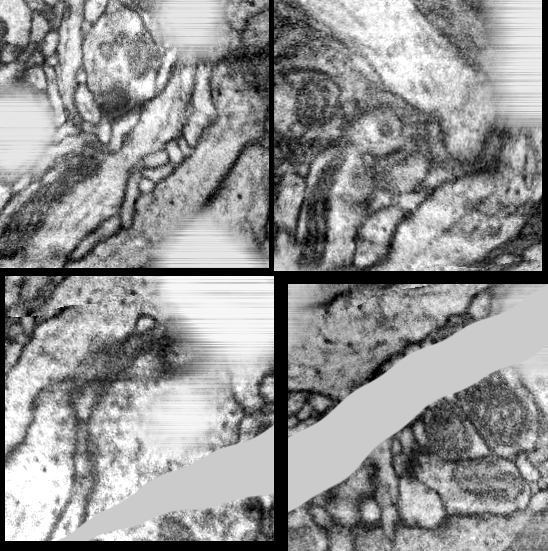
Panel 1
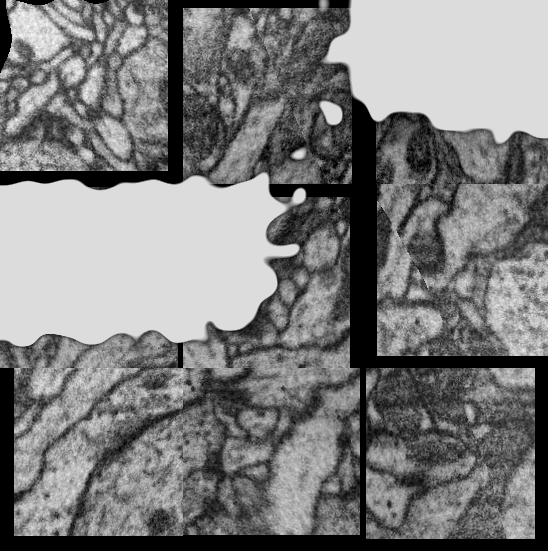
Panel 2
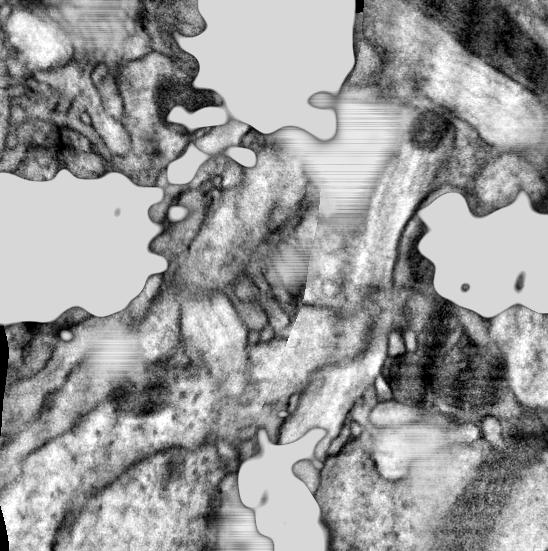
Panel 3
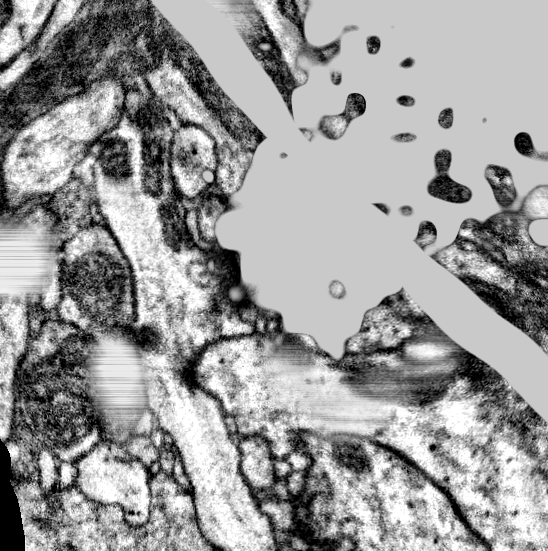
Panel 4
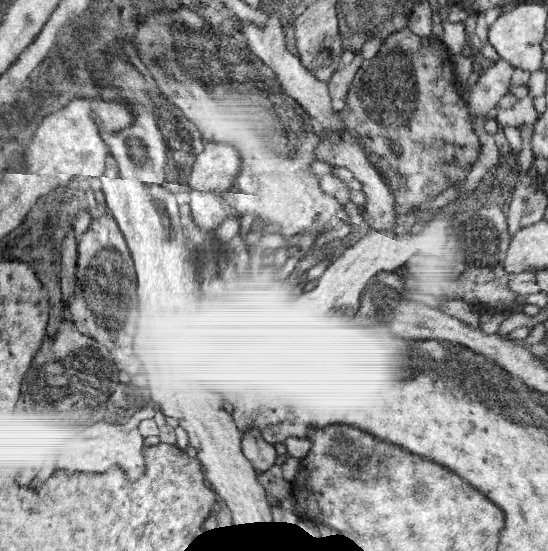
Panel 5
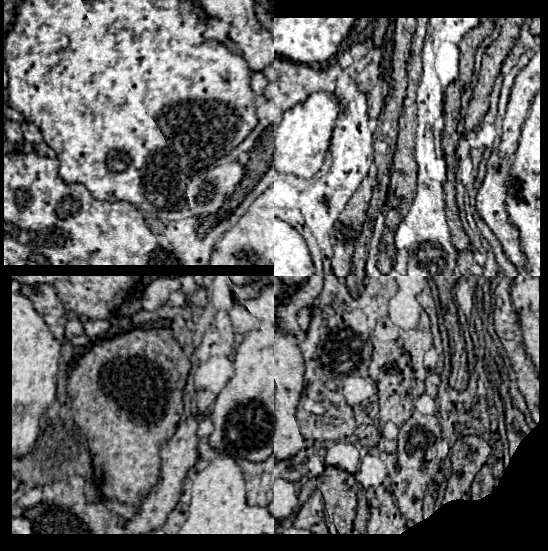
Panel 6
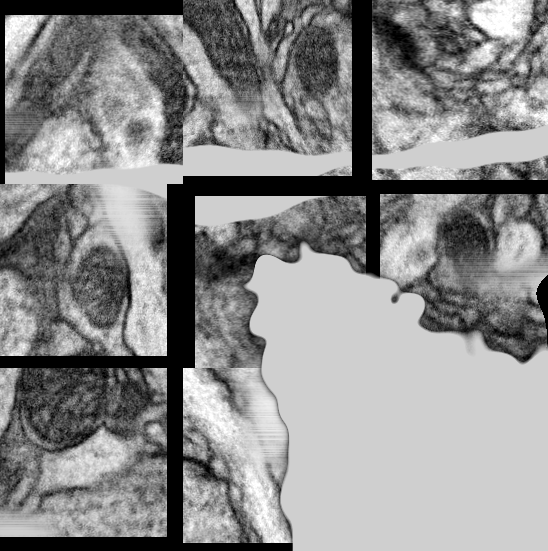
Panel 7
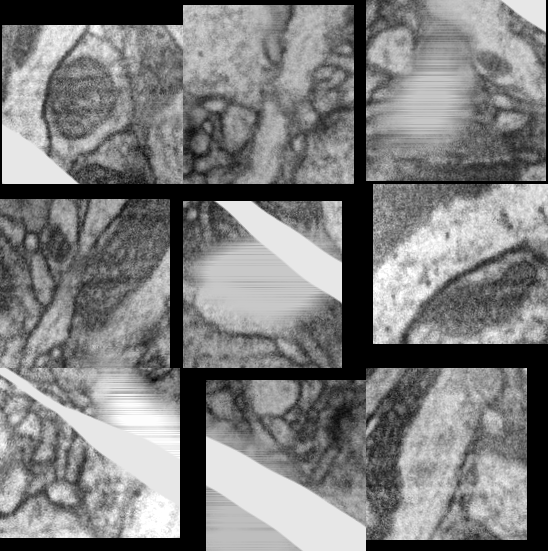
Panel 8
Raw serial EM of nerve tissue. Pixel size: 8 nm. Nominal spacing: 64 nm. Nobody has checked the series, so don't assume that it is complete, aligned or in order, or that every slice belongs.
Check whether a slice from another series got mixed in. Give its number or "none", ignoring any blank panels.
6

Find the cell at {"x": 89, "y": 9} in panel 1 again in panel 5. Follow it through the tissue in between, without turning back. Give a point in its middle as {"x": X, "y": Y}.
{"x": 420, "y": 19}

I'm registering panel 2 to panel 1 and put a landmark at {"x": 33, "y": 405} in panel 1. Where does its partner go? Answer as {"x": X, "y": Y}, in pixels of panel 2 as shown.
{"x": 49, "y": 456}

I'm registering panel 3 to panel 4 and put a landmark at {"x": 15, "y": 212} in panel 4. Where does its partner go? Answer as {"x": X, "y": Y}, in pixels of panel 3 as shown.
{"x": 534, "y": 167}

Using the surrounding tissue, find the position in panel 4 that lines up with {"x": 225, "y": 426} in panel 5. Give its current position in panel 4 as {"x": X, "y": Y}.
{"x": 224, "y": 444}

